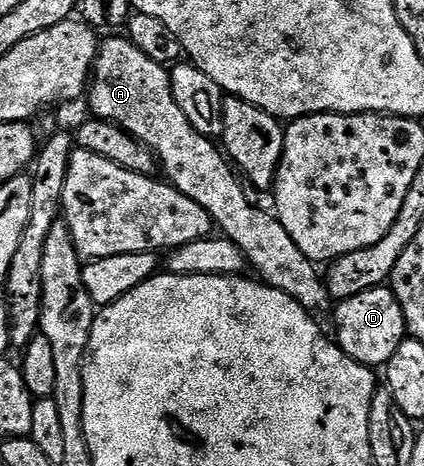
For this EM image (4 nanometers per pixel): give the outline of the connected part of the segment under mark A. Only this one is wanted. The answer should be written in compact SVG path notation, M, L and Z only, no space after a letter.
M109 39L97 48L97 59L93 62L91 82L87 87L87 100L94 116L98 119L108 119L117 124L118 127L132 133L142 145L153 152L154 160L165 170L164 178L173 184L174 189L183 193L183 197L191 197L195 205L203 205L207 213L214 221L216 230L226 239L230 239L243 253L246 264L254 267L256 278L269 287L279 289L287 293L303 309L310 313L317 311L328 312L331 307L329 294L325 289L322 272L318 264L314 263L291 241L291 233L283 229L283 225L277 220L276 214L264 211L256 207L249 200L250 192L246 184L239 178L238 172L231 166L230 160L223 154L222 148L214 140L205 135L200 135L183 117L183 109L175 105L175 97L171 93L171 81L169 71L161 68L151 56L145 51L140 51L133 43L125 39Z

